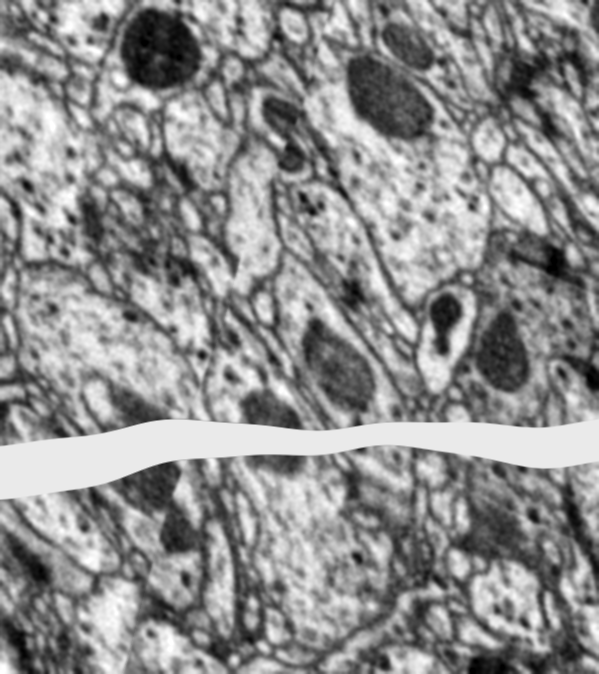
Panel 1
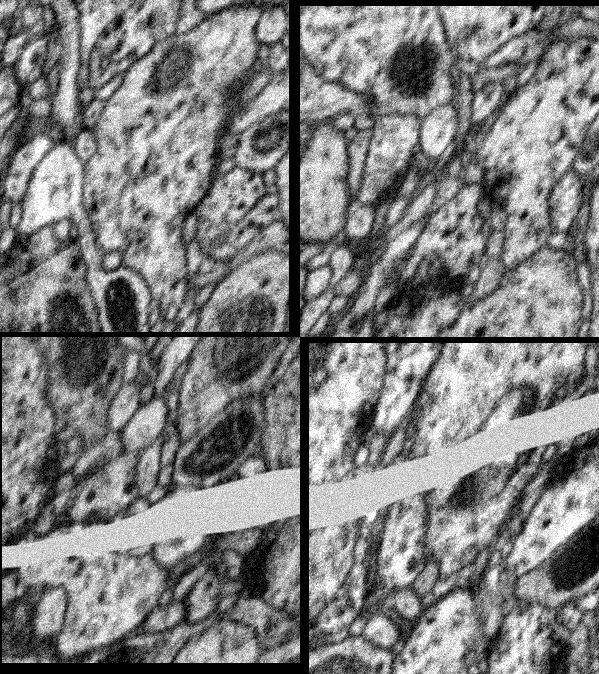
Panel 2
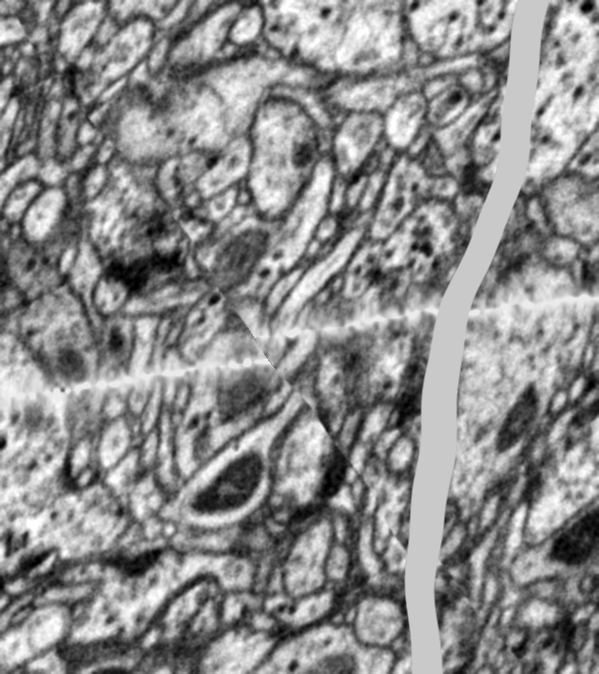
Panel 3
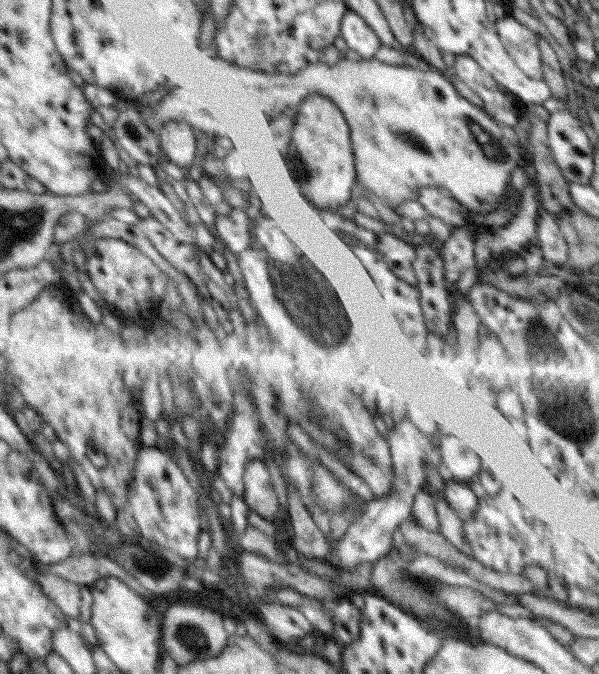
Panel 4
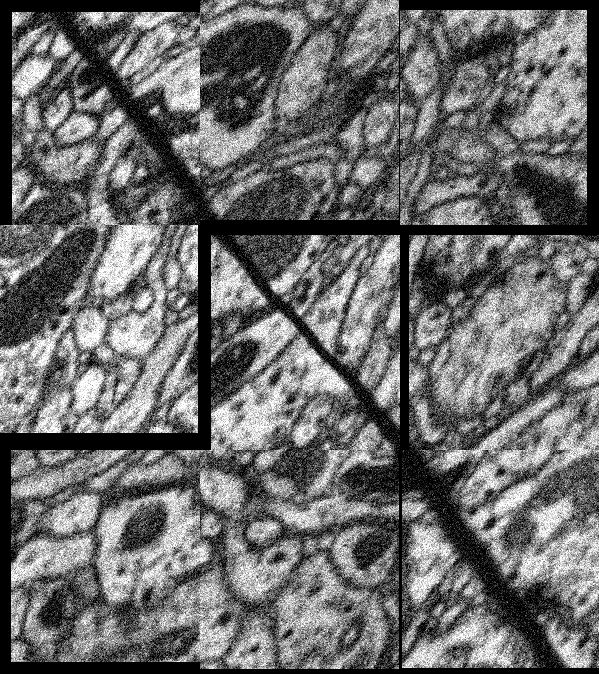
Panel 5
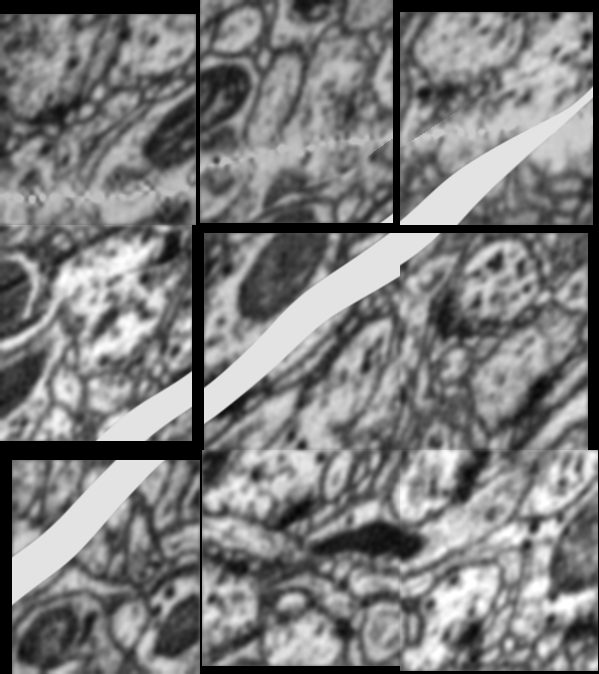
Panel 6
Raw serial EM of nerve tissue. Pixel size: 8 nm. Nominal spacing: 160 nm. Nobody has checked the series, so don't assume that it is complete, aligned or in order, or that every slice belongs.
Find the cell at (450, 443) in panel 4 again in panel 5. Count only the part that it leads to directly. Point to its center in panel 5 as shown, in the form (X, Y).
(90, 327)

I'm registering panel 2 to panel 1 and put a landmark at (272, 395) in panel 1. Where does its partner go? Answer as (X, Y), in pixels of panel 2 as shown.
(327, 378)

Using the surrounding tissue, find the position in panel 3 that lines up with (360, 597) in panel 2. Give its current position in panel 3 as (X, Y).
(357, 584)

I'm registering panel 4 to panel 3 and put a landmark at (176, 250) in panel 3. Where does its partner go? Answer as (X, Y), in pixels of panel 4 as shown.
(445, 240)

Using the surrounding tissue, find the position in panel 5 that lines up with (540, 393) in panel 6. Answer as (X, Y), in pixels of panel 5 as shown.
(512, 376)

